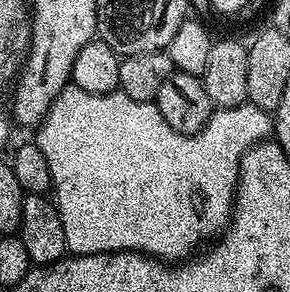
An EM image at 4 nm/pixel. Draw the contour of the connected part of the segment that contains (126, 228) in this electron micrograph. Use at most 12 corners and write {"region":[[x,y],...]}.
{"region":[[68,87],[37,132],[68,254],[179,263],[226,230],[250,103],[190,137]]}

